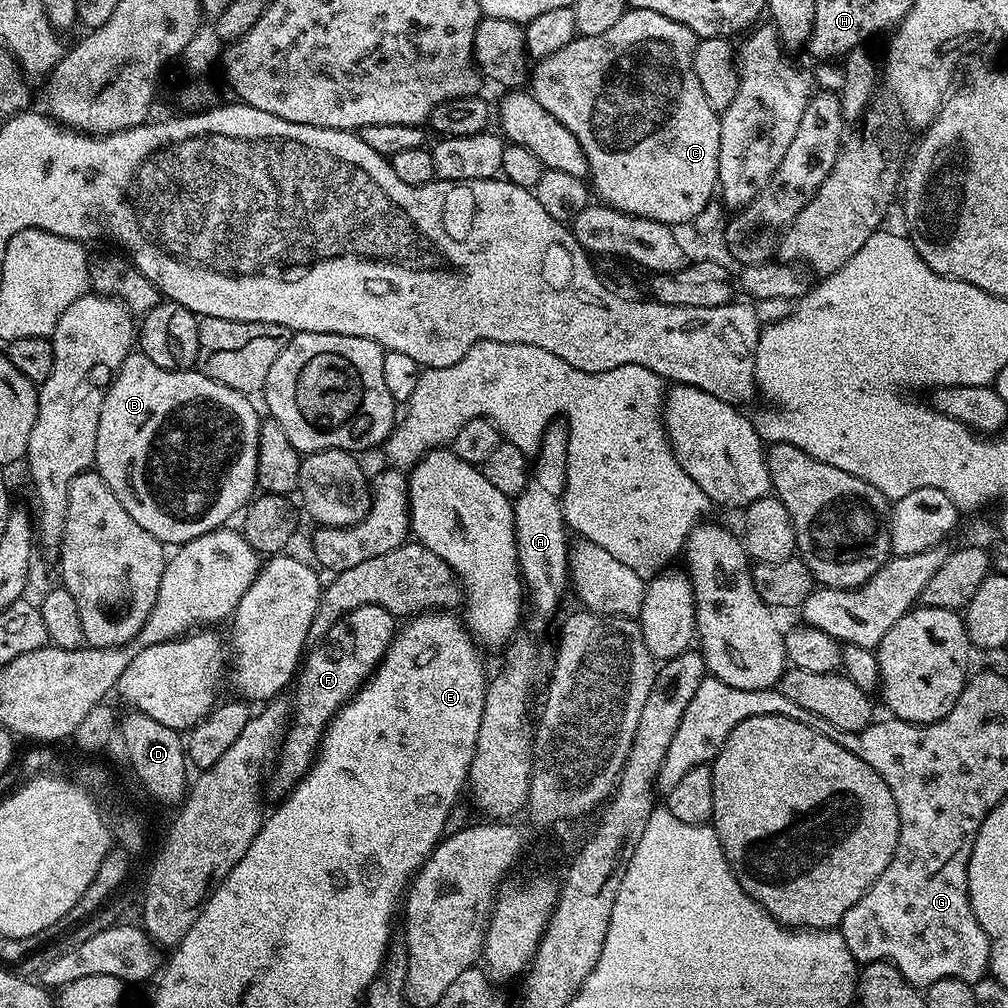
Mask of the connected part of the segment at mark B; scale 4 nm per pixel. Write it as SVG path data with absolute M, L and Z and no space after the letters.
M139 350L129 352L122 362L122 366L116 371L102 402L102 414L98 418L98 442L96 443L95 471L114 490L118 502L126 506L126 514L142 526L154 538L158 538L165 546L181 546L200 535L214 531L216 528L223 528L229 523L231 516L241 511L253 499L257 491L256 471L258 470L258 434L260 433L261 413L256 413L256 408L251 404L249 397L242 392L236 392L230 386L222 386L210 378L206 378L199 370L185 370L175 372L166 370L162 366L154 366L150 358L146 358Z

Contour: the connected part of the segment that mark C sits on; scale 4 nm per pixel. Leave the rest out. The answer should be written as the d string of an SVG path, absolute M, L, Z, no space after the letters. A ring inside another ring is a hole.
M633 8L610 30L593 36L577 35L558 54L550 54L531 69L532 96L578 138L578 146L586 154L591 191L619 212L673 226L687 225L717 195L720 116L706 102L702 82L694 74L697 43L698 37L682 22L654 14L654 10Z

